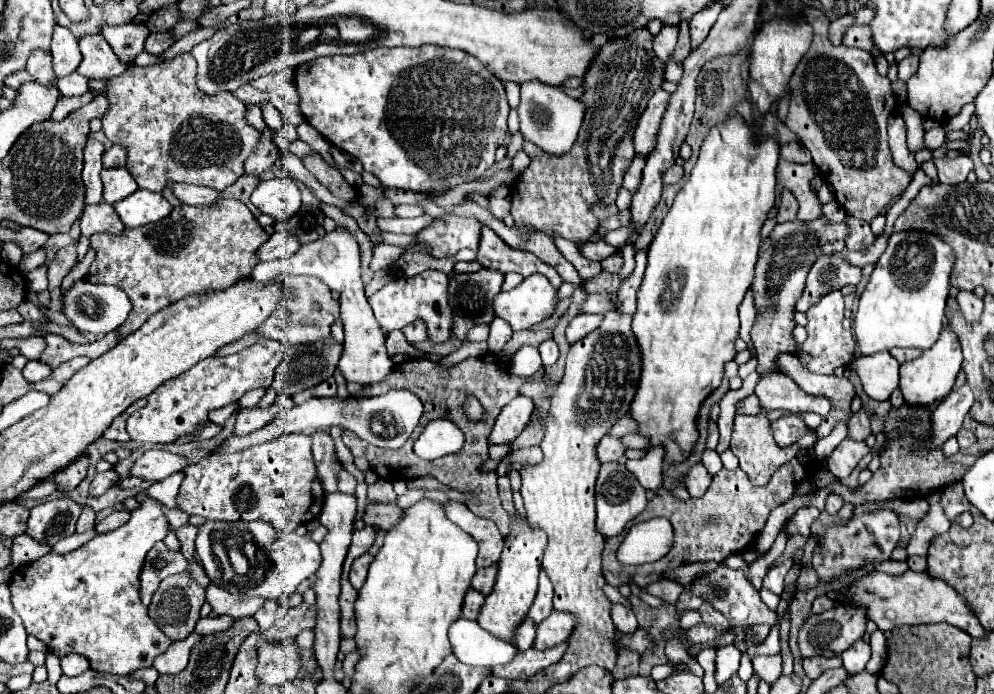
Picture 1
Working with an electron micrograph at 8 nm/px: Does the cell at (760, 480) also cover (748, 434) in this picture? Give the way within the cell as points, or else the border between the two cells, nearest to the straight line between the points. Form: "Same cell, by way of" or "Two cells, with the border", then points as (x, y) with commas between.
Same cell, by way of (764, 479)

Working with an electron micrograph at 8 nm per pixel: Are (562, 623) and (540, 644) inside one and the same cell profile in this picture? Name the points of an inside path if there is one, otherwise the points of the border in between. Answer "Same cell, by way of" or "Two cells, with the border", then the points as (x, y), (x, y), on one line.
Same cell, by way of (543, 627)

